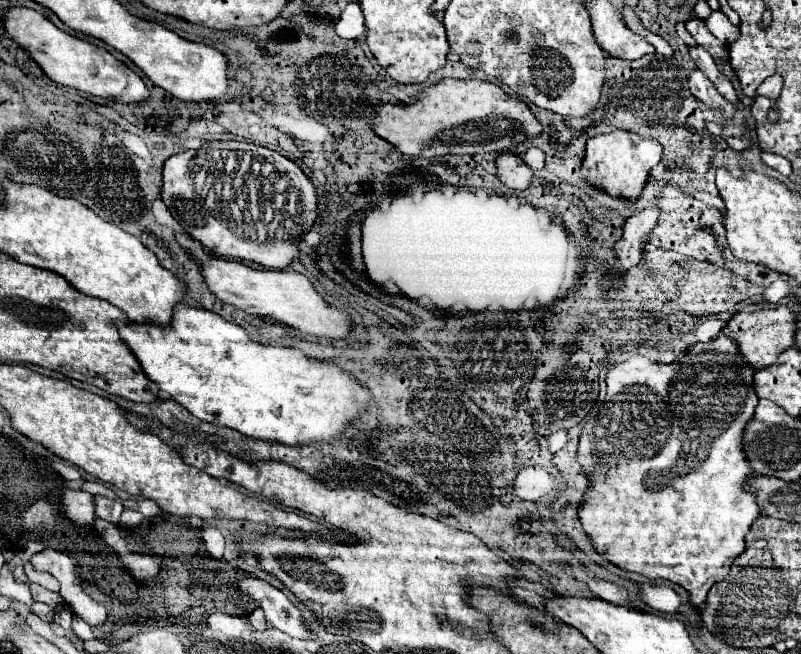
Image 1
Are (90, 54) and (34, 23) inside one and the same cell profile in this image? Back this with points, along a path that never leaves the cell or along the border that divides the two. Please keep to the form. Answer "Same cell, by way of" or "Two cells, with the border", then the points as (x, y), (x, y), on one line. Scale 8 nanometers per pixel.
Same cell, by way of (63, 38)

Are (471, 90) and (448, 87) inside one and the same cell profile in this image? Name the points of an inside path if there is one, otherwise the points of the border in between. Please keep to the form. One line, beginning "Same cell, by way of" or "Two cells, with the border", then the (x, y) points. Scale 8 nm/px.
Same cell, by way of (459, 91)

